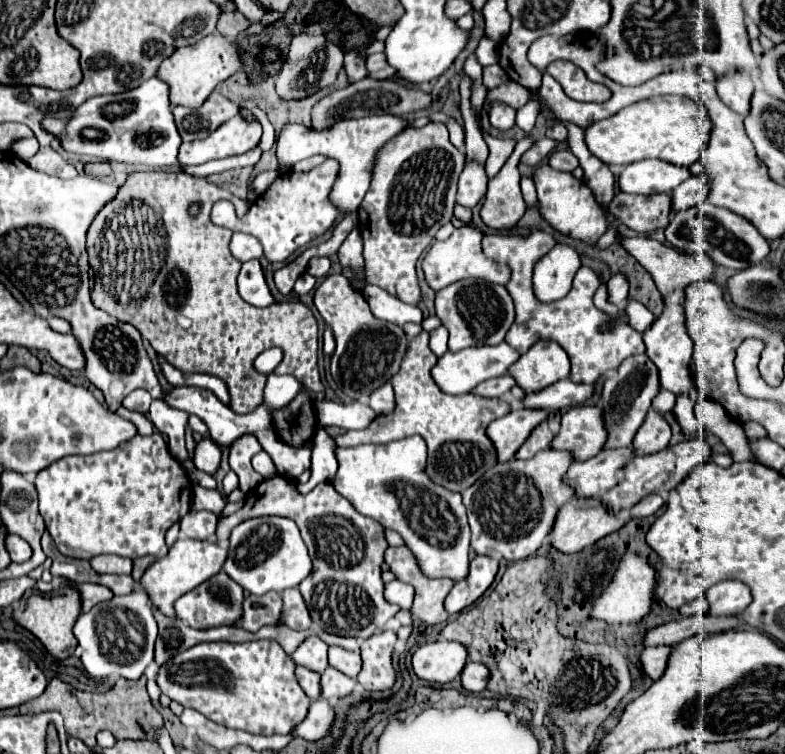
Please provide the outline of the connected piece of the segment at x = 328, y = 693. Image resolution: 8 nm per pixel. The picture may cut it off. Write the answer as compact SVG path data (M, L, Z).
M328 667L322 675L322 697L330 699L330 697L346 697L352 693L356 681L346 677L344 673L340 673L334 667Z

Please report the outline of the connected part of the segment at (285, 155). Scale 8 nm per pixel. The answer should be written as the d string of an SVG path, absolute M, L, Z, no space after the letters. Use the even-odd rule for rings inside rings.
M370 115L362 119L346 119L338 121L332 129L326 131L312 131L304 125L286 125L278 137L278 149L276 156L282 167L293 167L298 161L312 157L316 153L324 153L326 157L332 157L340 163L340 173L336 179L336 185L330 193L330 199L334 205L338 205L342 211L356 211L366 195L366 189L372 181L372 167L374 157L378 155L378 149L390 141L390 137L402 133L402 129L408 129L410 121L394 115Z

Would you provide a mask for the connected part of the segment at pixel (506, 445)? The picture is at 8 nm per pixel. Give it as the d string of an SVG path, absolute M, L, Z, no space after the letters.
M514 409L502 419L488 425L488 437L494 441L498 461L510 461L512 455L522 447L538 423L548 419L548 411L540 409Z

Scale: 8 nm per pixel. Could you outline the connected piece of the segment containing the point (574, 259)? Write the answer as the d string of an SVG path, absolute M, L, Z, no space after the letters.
M554 245L554 249L534 265L534 295L544 303L562 299L570 291L572 279L580 265L580 255L572 245Z

